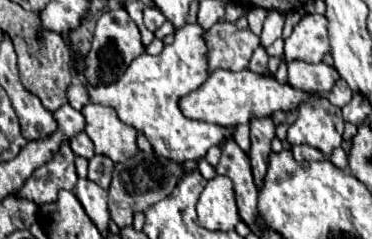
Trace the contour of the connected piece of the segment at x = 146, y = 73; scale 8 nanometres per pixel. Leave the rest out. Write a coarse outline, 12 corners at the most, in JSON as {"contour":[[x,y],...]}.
{"contour":[[199,25],[89,89],[173,163],[235,135],[187,119],[173,97],[207,79]]}

